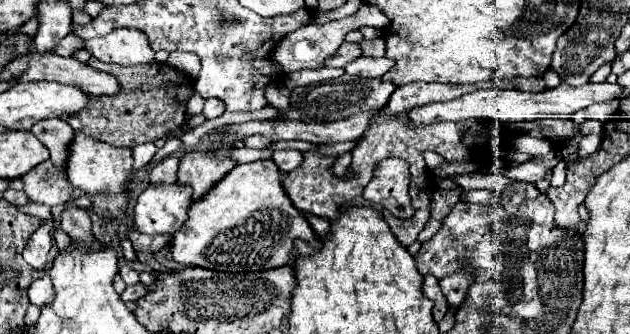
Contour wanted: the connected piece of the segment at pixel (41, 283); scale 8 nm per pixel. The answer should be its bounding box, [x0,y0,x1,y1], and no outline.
[27,276,53,306]

